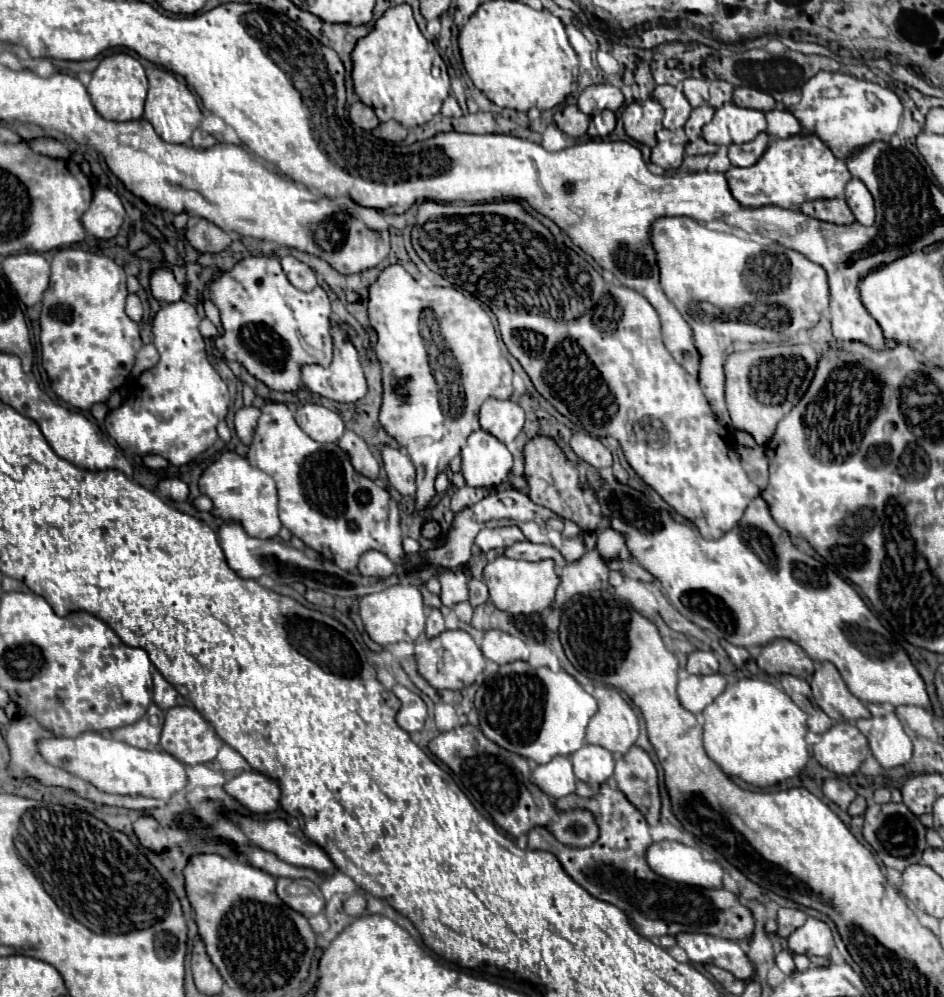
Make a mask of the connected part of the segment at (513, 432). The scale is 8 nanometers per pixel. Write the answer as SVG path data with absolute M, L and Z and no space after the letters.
M490 398L480 408L480 428L510 444L524 426L524 410L512 400Z

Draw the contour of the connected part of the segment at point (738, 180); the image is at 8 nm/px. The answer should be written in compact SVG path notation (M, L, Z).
M790 136L774 140L764 156L750 168L730 168L726 172L732 196L748 208L780 206L798 210L806 200L842 198L844 186L852 178L844 160L838 160L818 136Z

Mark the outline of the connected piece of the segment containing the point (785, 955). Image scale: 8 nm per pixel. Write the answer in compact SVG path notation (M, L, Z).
M782 950L776 954L776 964L778 968L788 976L794 972L794 960L792 960L792 952L790 950Z

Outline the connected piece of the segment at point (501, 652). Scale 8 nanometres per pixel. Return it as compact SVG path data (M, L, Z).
M488 630L482 640L482 654L496 664L508 664L514 660L528 660L528 646L512 634Z

